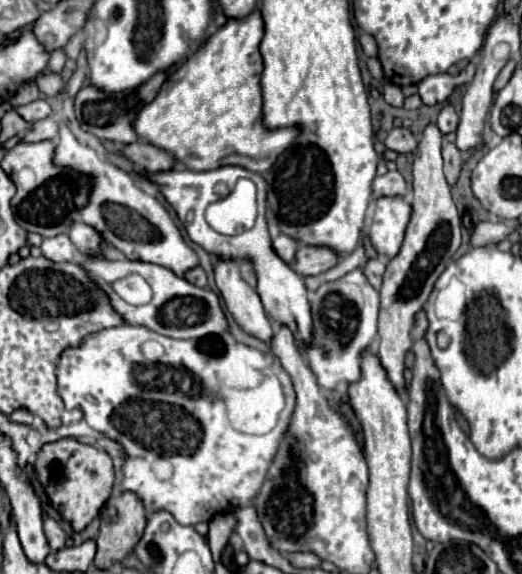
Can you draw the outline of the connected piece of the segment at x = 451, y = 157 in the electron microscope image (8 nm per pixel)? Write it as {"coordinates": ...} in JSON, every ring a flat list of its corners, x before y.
{"coordinates":[[444,143,442,157,444,157,444,177,446,177,448,185,454,187,458,181,460,169,462,169,462,153,452,143]]}

